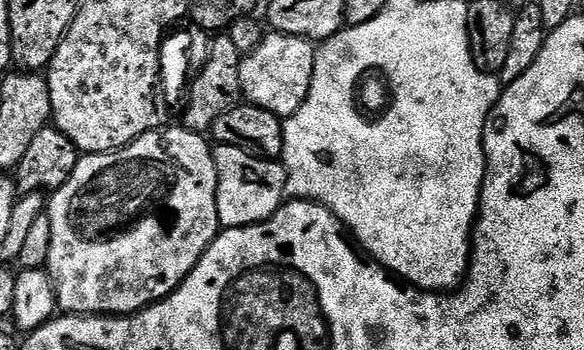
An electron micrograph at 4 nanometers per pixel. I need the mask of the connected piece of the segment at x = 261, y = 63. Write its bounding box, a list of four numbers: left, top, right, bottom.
[240,33,317,119]

